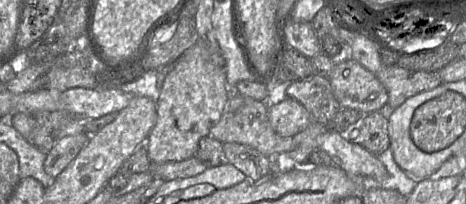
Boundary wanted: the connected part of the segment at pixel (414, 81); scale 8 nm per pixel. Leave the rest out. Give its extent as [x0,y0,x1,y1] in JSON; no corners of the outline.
[375,66,443,111]

